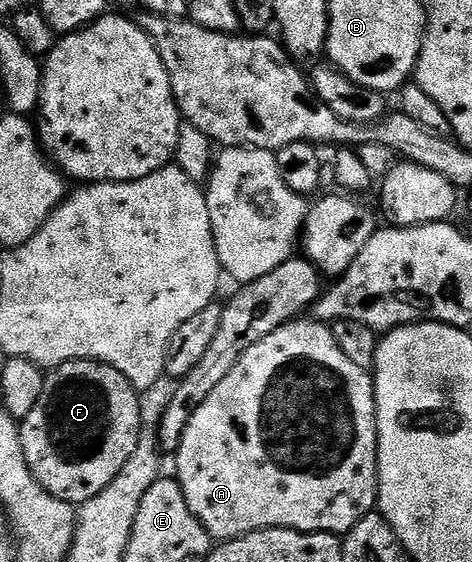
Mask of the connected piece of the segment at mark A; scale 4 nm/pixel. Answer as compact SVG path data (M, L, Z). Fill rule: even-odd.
M300 317L291 323L274 329L262 341L250 345L246 353L226 373L226 378L218 384L218 389L206 397L198 409L194 409L194 417L186 425L186 433L182 433L180 448L174 453L176 472L174 478L180 484L186 497L186 505L190 505L190 513L202 521L202 525L213 540L223 541L242 537L246 533L254 533L258 529L285 527L295 531L329 531L332 535L343 537L348 534L362 517L373 514L378 503L378 484L376 482L376 384L368 371L358 369L342 349L338 349L338 341L334 341L331 326L308 317Z

